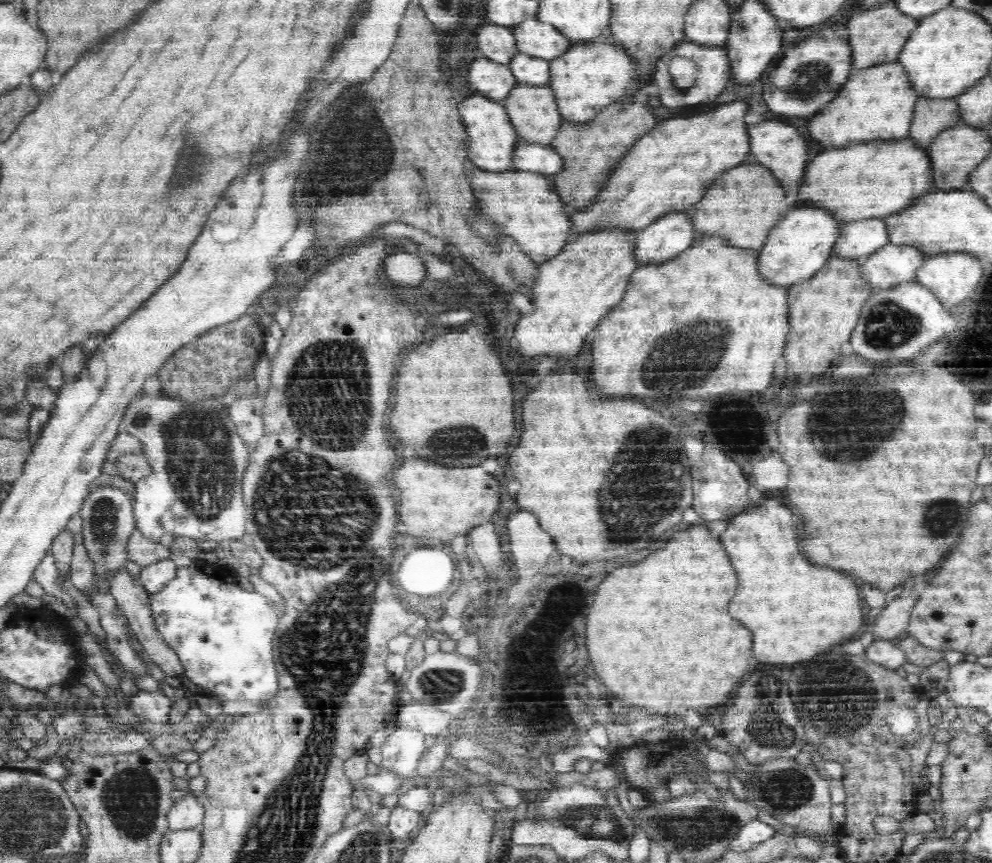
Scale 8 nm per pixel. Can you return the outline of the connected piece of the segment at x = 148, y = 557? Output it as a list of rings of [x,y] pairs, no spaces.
[[[138,531],[130,536],[126,553],[128,553],[128,560],[141,566],[142,569],[158,560],[170,560],[174,557],[170,548],[144,539]]]

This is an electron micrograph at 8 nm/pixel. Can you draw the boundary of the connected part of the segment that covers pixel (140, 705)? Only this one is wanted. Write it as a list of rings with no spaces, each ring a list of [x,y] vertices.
[[[162,690],[156,692],[139,691],[128,703],[127,708],[138,718],[146,718],[146,720],[160,720],[162,718],[162,722],[166,722],[173,703]]]

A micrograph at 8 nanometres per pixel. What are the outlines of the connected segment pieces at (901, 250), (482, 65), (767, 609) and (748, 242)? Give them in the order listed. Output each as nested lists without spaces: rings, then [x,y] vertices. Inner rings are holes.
[[[890,242],[860,261],[859,274],[874,291],[886,290],[914,280],[925,257],[913,246]]]
[[[478,55],[469,65],[467,80],[473,90],[498,103],[506,99],[518,82],[510,67]]]
[[[766,500],[762,506],[752,506],[748,510],[750,512],[742,512],[730,520],[720,540],[732,560],[732,566],[738,572],[740,582],[740,588],[730,602],[730,616],[752,630],[754,656],[766,664],[796,664],[814,658],[832,644],[842,642],[858,632],[864,622],[858,586],[844,574],[830,568],[812,566],[806,562],[806,558],[802,558],[796,544],[792,510],[778,500]]]
[[[760,164],[736,166],[732,170],[721,172],[714,179],[706,190],[706,196],[694,205],[692,218],[689,218],[697,237],[718,236],[736,249],[758,252],[762,248],[767,235],[790,208],[786,204],[786,191],[770,170],[762,168],[765,167]]]

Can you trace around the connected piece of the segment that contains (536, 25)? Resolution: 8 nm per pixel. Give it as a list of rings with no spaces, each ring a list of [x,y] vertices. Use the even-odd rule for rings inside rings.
[[[534,17],[516,23],[511,27],[511,32],[514,34],[518,52],[546,61],[552,61],[559,55],[566,54],[566,50],[574,46],[574,43],[563,37],[554,26],[540,22]]]

